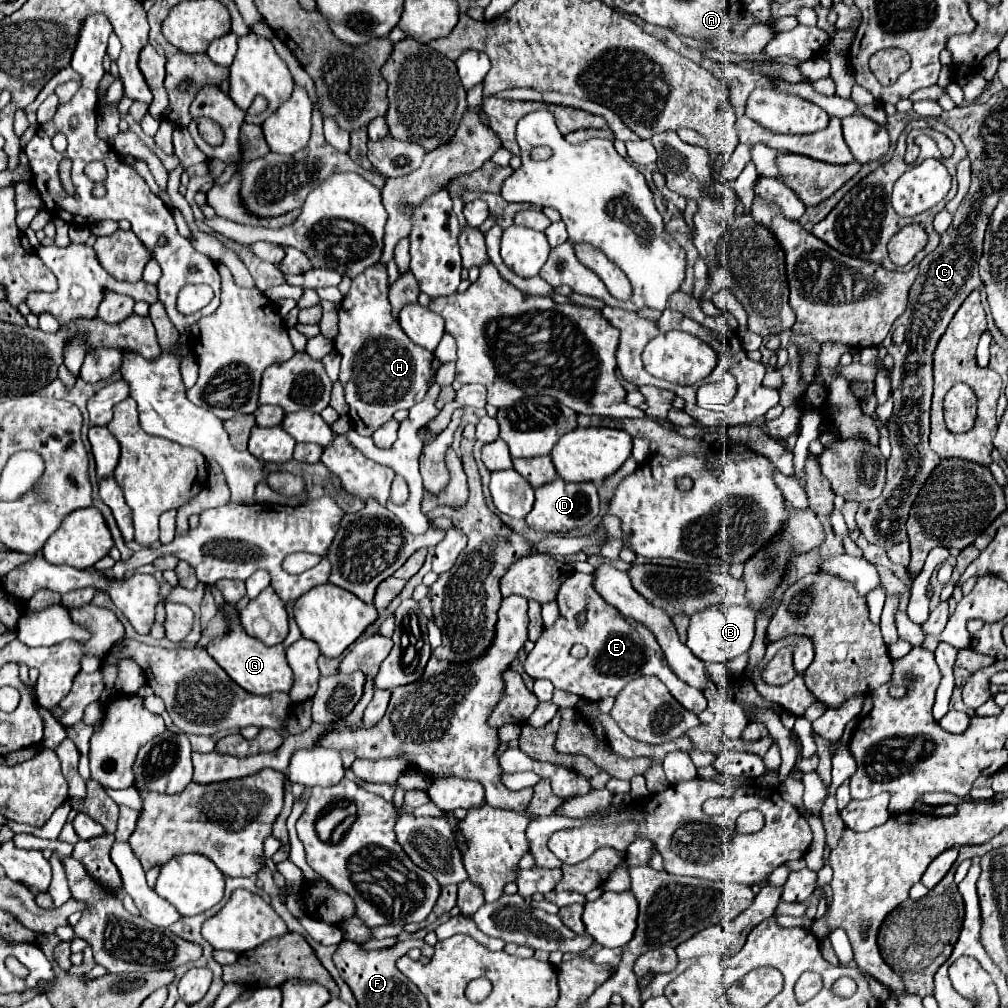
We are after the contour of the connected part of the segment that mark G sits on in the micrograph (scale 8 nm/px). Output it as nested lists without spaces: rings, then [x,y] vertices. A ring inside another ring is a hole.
[[[229,605],[223,607],[227,619],[229,619],[229,633],[221,639],[215,639],[209,647],[207,653],[217,661],[217,665],[237,683],[241,685],[245,691],[253,693],[253,695],[269,695],[275,691],[283,691],[289,693],[291,685],[293,685],[293,671],[287,665],[285,659],[285,647],[283,645],[275,645],[275,647],[267,647],[263,645],[259,639],[249,637],[241,627],[239,627],[239,617],[235,615],[233,609],[229,609]]]

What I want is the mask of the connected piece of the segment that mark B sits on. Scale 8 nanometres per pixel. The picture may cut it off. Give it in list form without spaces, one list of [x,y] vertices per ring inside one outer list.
[[[707,607],[691,617],[687,629],[687,647],[703,663],[727,663],[733,657],[747,653],[755,635],[755,611],[751,607]]]

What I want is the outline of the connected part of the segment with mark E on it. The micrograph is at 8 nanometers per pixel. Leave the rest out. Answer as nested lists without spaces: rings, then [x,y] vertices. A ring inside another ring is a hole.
[[[575,573],[571,575],[559,589],[557,605],[559,619],[553,627],[543,629],[541,637],[535,641],[535,647],[527,653],[523,663],[523,671],[531,679],[549,679],[555,689],[563,689],[579,695],[585,701],[601,701],[605,697],[617,697],[619,691],[633,679],[655,675],[659,677],[669,693],[689,711],[701,713],[707,707],[707,699],[701,689],[695,689],[683,681],[669,669],[665,655],[655,641],[655,637],[639,623],[625,619],[613,605],[609,605],[593,587],[593,575]],[[587,613],[587,621],[583,625],[577,623],[577,615]],[[575,643],[587,647],[587,657],[571,659],[569,651]]]

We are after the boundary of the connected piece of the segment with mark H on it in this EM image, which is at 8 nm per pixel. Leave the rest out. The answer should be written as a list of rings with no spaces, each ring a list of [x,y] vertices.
[[[375,263],[351,281],[349,295],[341,301],[341,311],[339,311],[339,335],[335,339],[335,349],[341,355],[339,381],[345,389],[345,401],[351,407],[349,417],[359,435],[373,435],[387,419],[393,417],[395,411],[411,409],[415,403],[419,403],[425,397],[435,377],[431,365],[433,353],[427,353],[427,349],[421,349],[403,333],[397,319],[393,319],[391,315],[387,291],[389,291],[387,269],[383,263]]]

